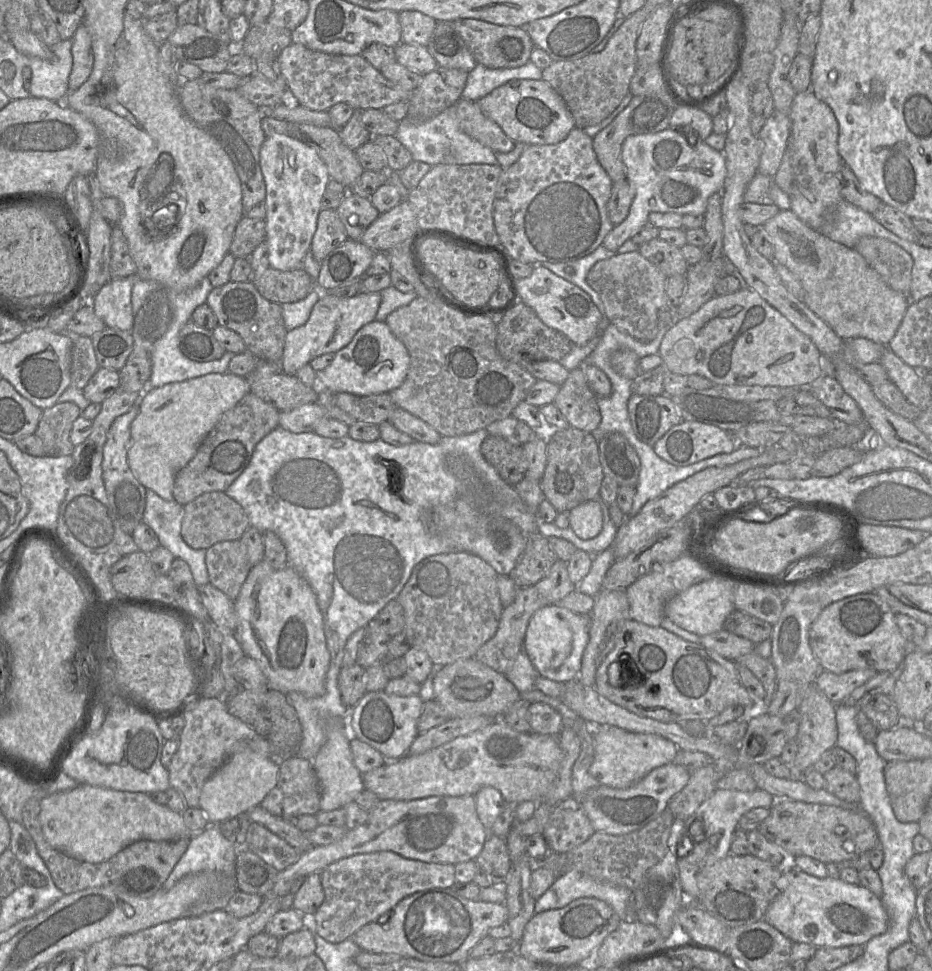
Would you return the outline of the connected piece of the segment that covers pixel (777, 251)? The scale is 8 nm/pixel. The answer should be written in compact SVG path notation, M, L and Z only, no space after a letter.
M790 209L780 210L775 216L773 216L764 224L763 228L771 238L771 242L774 247L774 261L784 265L798 277L805 291L804 303L819 318L827 323L840 338L843 340L865 338L883 346L887 346L890 343L895 336L910 304L909 297L890 288L888 284L881 278L881 276L868 265L865 258L854 248L849 248L841 243L835 242L825 236L822 232L810 228Z

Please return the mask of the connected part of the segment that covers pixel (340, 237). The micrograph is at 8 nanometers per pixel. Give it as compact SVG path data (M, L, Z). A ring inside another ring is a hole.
M321 209L311 242L311 252L321 262L332 250L348 239L344 224L335 209Z

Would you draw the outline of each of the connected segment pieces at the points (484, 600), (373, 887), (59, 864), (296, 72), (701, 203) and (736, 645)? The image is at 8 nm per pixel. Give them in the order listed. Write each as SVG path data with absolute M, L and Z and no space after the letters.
M450 552L437 554L428 557L417 564L414 567L410 578L401 590L399 596L396 598L403 608L405 621L404 632L411 647L415 647L416 649L420 649L427 653L435 667L443 667L460 659L473 658L478 649L494 636L499 625L503 607L499 598L497 577L497 572L488 563L486 563L478 556L468 552Z
M392 851L352 855L330 864L320 873L324 901L313 915L304 916L313 917L314 929L324 940L334 944L340 943L351 938L364 925L381 921L381 916L385 917L398 902L414 893L431 888L452 888L455 883L454 870L453 864L407 859Z
M30 798L22 810L22 825L33 838L37 851L49 869L55 885L65 895L79 892L87 888L108 887L122 892L149 897L163 888L173 868L185 853L190 838L175 841L136 841L105 862L93 864L72 858L49 845L46 841L39 821L40 801Z
M292 42L282 50L277 60L292 96L300 105L315 111L328 111L333 105L341 102L350 104L354 109L383 109L393 103L408 103L414 91L404 89L386 79L362 55L329 54Z
M667 128L657 133L631 135L624 140L621 158L634 198L626 219L605 237L602 245L606 249L616 252L648 223L652 212L704 215L709 197L717 192L722 194L726 177L723 153L701 140L690 145L682 131Z
M724 629L700 637L700 644L703 647L732 661L738 661L741 657L753 652L756 646L751 641Z

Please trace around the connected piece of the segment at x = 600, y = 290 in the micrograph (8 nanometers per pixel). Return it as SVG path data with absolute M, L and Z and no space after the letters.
M638 251L598 261L586 276L587 283L603 303L603 317L640 342L652 341L658 333L659 311L668 307L667 277Z

